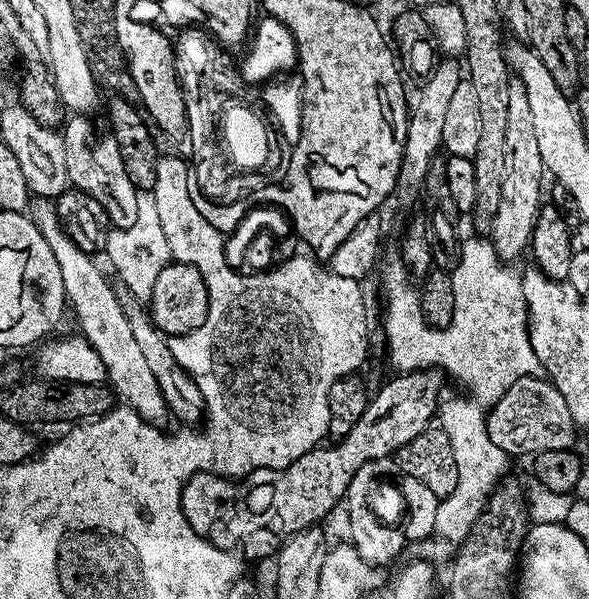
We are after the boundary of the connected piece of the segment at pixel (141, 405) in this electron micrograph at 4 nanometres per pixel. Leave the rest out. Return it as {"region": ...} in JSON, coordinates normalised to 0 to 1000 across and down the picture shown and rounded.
{"region":[[[58,327],[51,334],[51,341],[46,347],[51,366],[68,382],[68,389],[80,402],[80,409],[87,414],[87,422],[93,427],[93,436],[100,437],[100,452],[107,464],[107,479],[110,486],[112,504],[119,509],[121,519],[131,526],[134,536],[138,558],[149,569],[151,574],[161,583],[163,589],[175,601],[178,616],[178,628],[187,648],[194,653],[194,658],[204,666],[214,678],[226,681],[233,693],[248,706],[261,710],[278,708],[278,701],[287,696],[282,669],[270,649],[270,643],[263,633],[261,624],[255,619],[244,593],[238,588],[234,571],[228,564],[228,558],[219,543],[214,514],[211,508],[205,509],[190,476],[178,462],[177,456],[168,449],[165,437],[156,427],[141,422],[138,416],[117,396],[107,384],[105,376],[98,369],[98,356],[95,341],[80,331],[66,331]]]}

